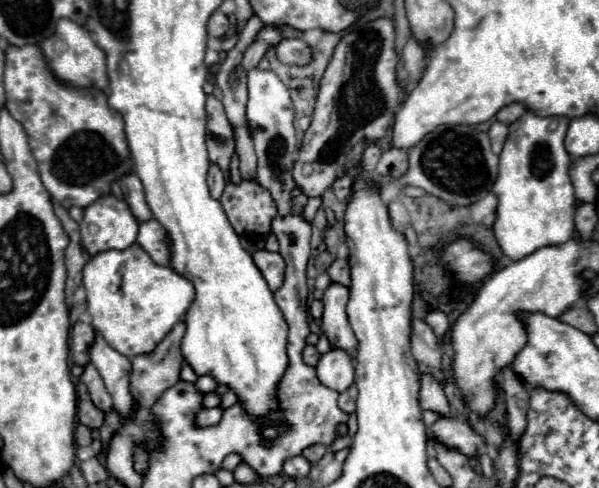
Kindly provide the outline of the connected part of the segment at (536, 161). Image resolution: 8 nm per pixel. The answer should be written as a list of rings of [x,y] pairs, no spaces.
[[[526,110],[524,116],[520,116],[520,120],[510,124],[510,134],[500,154],[500,174],[492,186],[498,196],[498,210],[496,210],[498,218],[494,222],[494,234],[502,252],[510,260],[520,260],[548,244],[562,244],[570,240],[574,234],[576,196],[568,174],[572,168],[572,158],[564,146],[566,132],[568,132],[568,118],[538,116],[532,110]]]

